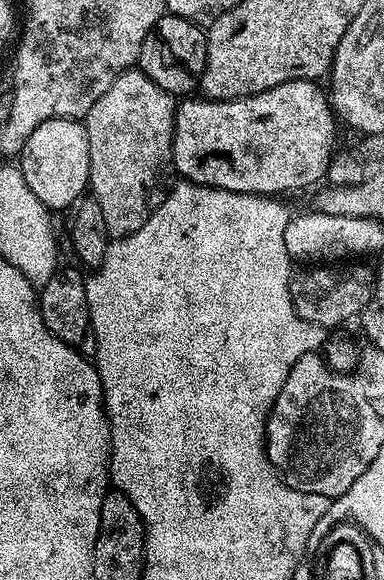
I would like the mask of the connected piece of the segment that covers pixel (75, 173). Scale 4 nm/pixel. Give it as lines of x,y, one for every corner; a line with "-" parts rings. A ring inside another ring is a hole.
51,118
38,124
20,149
18,165
22,176
26,176
26,184
30,184
30,192
34,192
49,211
75,207
90,186
90,152
85,123
75,118

